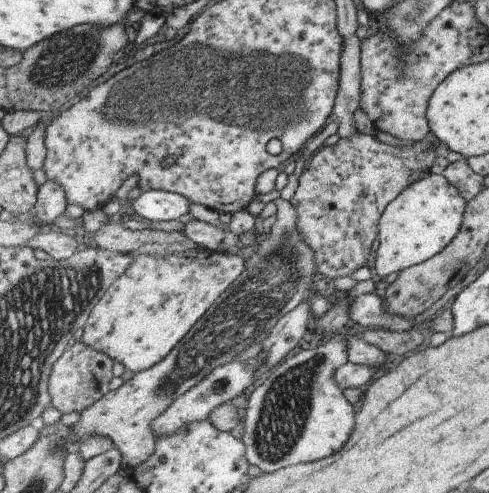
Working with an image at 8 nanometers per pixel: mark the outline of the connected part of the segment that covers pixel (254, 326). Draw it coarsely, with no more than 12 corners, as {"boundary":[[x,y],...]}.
{"boundary":[[278,197],[267,239],[169,356],[61,438],[155,454],[151,422],[312,296],[315,252]]}

